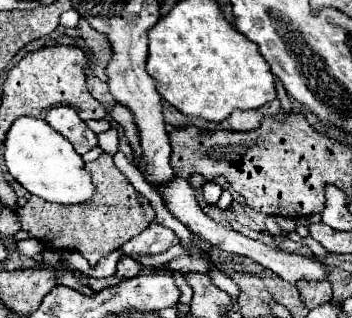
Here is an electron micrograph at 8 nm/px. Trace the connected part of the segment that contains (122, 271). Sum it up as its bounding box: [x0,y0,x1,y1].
[116,257,158,281]

